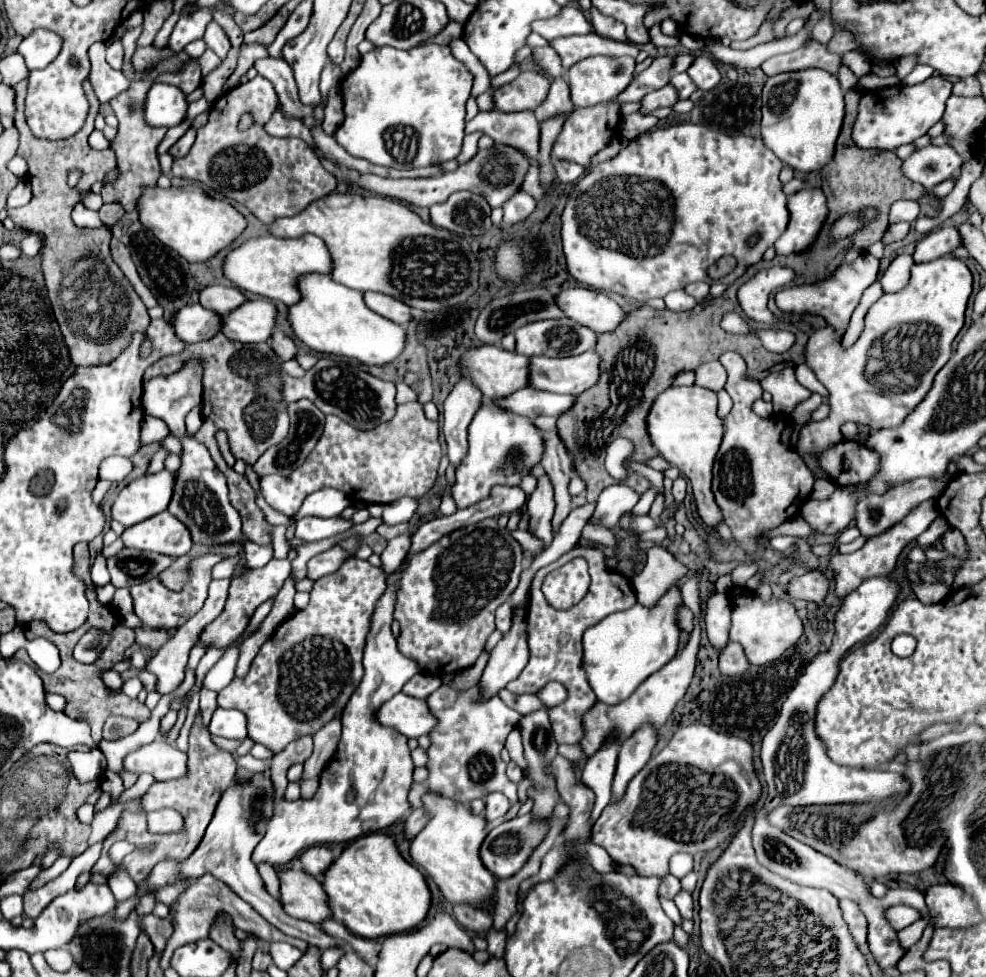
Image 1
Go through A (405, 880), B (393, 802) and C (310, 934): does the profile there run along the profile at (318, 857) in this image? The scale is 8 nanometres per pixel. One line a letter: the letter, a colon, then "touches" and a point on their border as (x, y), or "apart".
A: touches (326, 868)
B: touches (311, 846)
C: apart

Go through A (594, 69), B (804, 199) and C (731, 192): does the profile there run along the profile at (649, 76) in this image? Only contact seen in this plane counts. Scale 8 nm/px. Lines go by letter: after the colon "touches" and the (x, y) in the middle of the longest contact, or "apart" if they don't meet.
A: touches (623, 89)
B: apart
C: apart

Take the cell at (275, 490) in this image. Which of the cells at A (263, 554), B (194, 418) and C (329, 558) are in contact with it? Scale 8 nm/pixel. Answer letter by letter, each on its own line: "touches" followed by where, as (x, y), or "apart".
A: apart
B: apart
C: apart

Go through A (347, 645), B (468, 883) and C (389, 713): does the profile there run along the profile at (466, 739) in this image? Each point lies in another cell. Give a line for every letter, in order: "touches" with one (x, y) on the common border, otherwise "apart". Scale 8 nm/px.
A: apart
B: touches (449, 797)
C: touches (432, 715)

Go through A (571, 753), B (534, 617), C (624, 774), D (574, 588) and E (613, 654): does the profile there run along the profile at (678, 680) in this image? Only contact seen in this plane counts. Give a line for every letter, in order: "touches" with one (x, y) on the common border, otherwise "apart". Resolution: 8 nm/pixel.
A: touches (582, 750)
B: touches (589, 709)
C: touches (640, 726)
D: apart
E: touches (638, 686)

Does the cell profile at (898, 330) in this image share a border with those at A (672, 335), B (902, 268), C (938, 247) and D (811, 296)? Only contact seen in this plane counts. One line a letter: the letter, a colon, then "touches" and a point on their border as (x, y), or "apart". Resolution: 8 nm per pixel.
A: touches (805, 343)
B: touches (907, 281)
C: touches (932, 260)
D: touches (833, 331)

